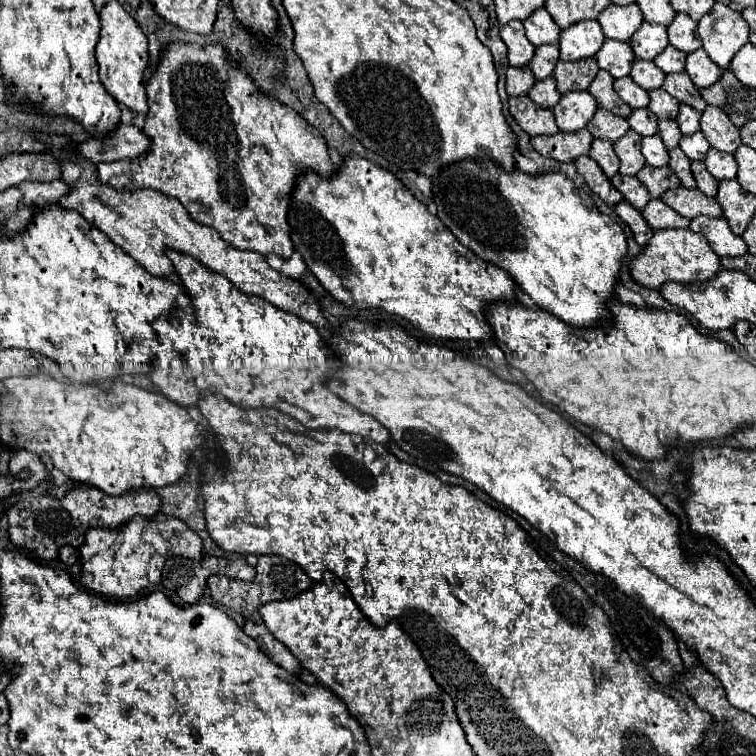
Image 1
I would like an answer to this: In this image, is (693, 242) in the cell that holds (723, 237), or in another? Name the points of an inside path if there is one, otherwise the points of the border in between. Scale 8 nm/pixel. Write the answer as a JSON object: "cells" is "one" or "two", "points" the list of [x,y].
{"cells":"two","points":[[689,228],[692,231],[702,233],[708,240],[710,247],[714,250],[714,253],[720,258]]}

